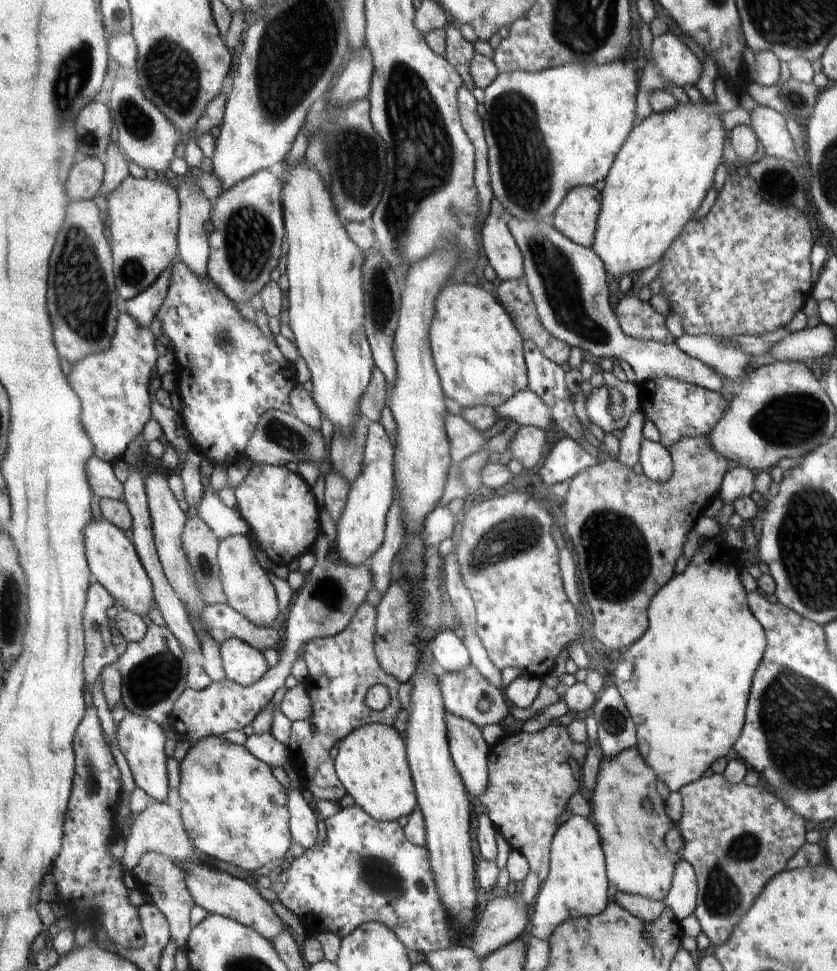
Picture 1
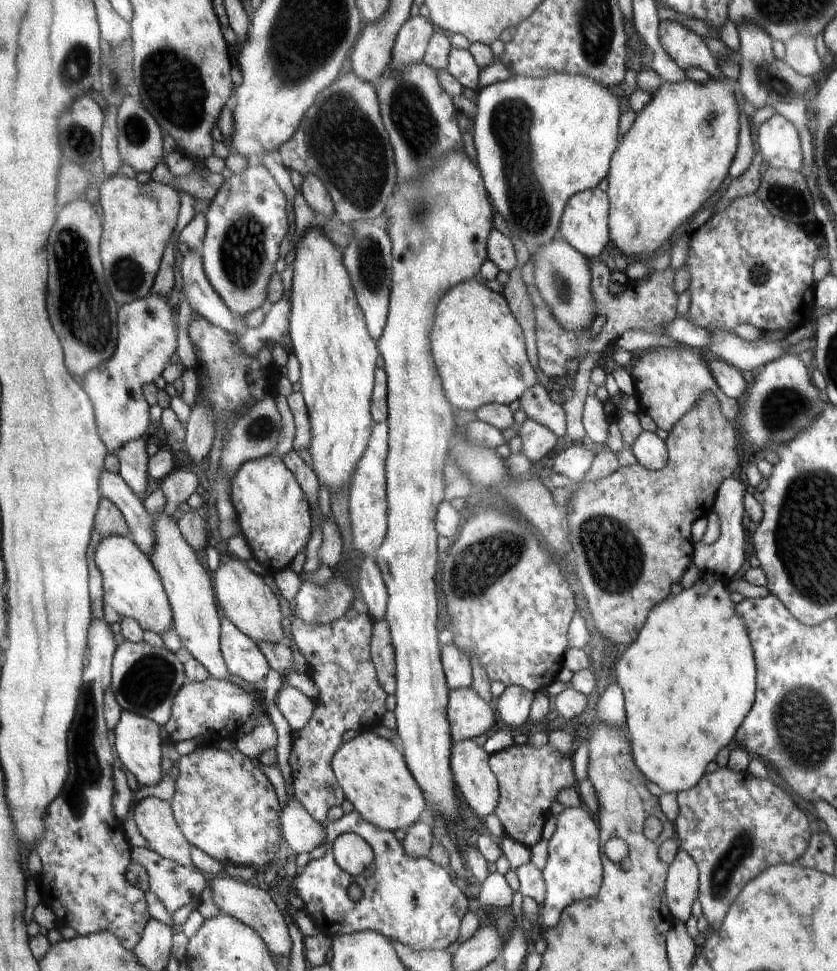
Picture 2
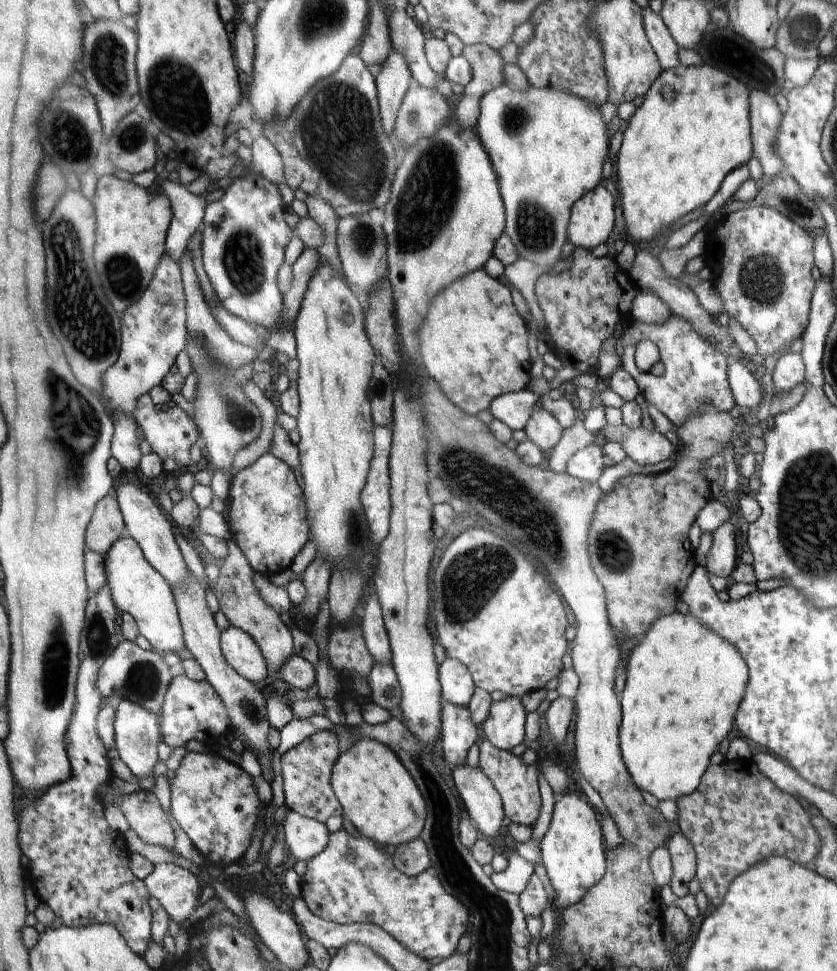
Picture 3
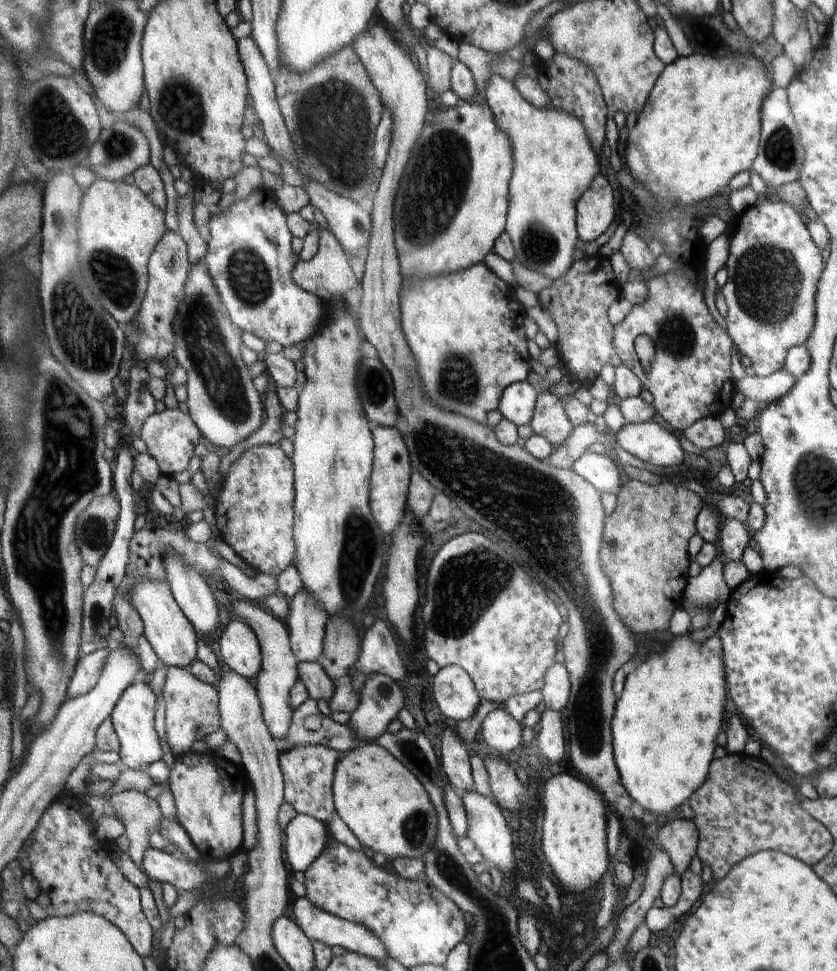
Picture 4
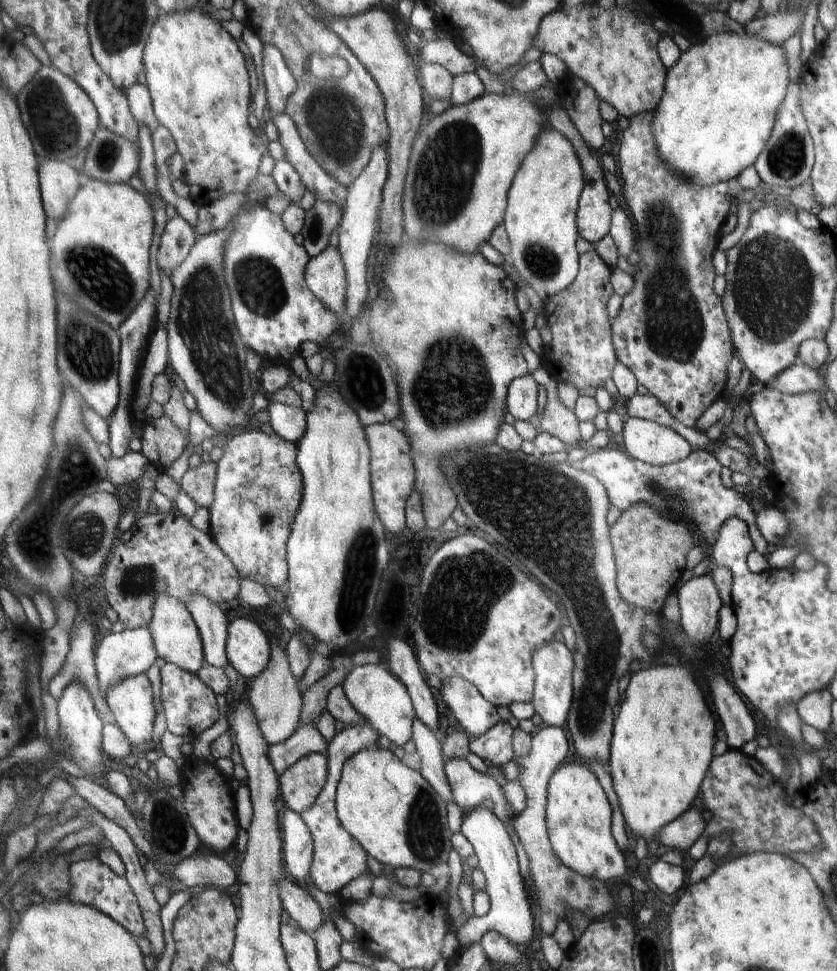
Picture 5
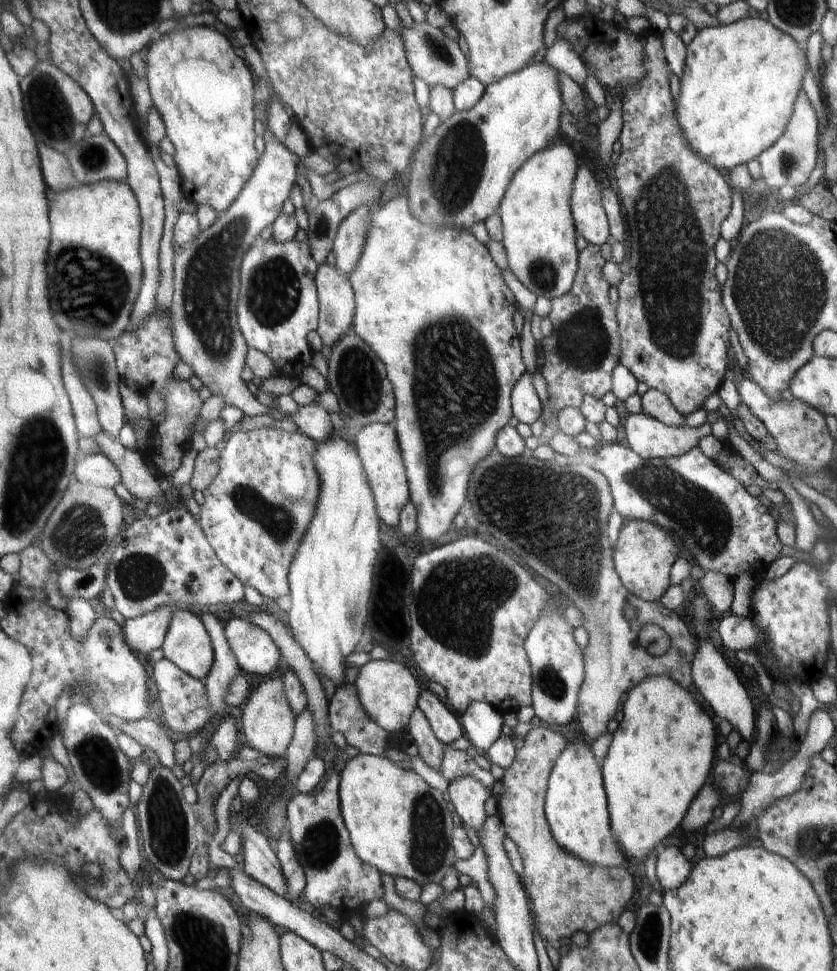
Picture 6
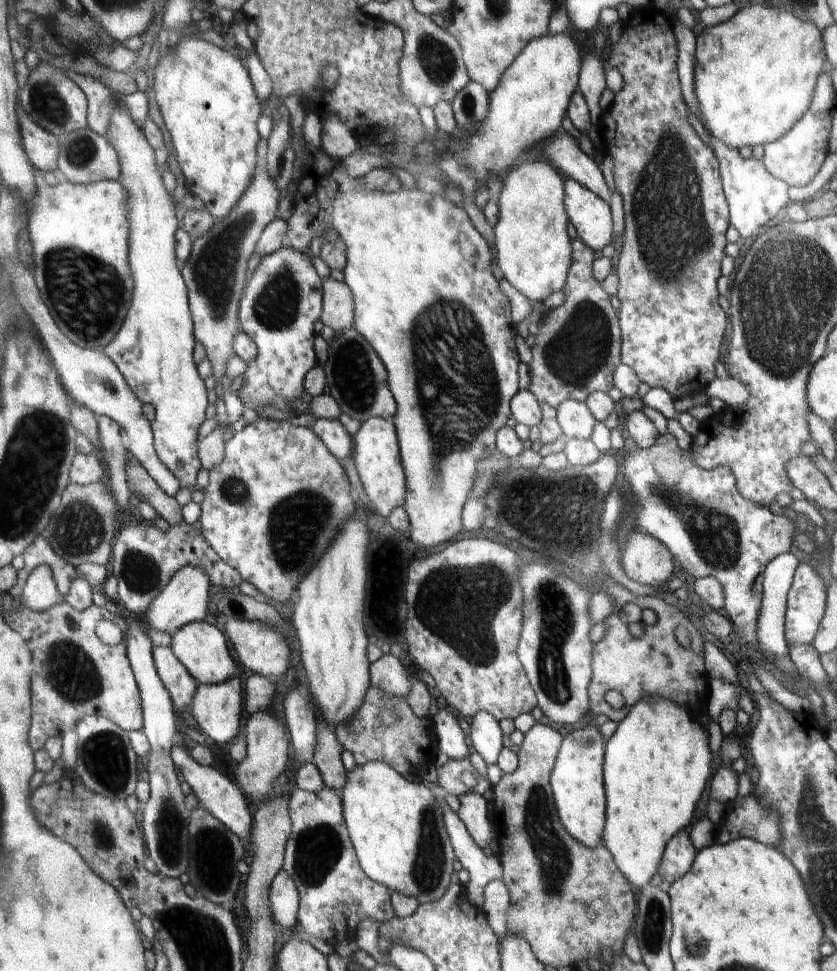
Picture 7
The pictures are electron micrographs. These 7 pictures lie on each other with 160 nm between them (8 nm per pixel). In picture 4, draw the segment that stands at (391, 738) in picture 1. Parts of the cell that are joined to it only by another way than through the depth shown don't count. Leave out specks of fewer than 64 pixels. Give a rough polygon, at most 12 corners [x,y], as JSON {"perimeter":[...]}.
{"perimeter":[[379,744],[337,762],[335,812],[362,846],[422,857],[436,813]]}

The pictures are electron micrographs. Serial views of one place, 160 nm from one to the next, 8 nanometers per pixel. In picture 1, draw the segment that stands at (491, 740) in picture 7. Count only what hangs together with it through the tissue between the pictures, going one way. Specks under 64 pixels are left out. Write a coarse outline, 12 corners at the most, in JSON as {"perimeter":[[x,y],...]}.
{"perimeter":[[450,629],[428,642],[436,669],[460,672],[471,663],[466,645]]}

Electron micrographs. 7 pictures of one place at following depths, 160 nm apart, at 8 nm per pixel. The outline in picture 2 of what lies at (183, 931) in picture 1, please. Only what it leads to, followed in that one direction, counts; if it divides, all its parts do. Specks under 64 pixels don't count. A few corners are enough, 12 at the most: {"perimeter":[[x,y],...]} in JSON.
{"perimeter":[[135,848],[170,914],[196,903],[206,878],[149,848]]}

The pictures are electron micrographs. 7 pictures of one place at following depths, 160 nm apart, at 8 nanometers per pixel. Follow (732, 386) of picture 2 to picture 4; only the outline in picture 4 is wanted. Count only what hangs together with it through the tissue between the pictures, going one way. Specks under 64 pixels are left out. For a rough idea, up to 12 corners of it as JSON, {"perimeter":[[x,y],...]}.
{"perimeter":[[780,369],[761,377],[747,373],[736,390],[758,402],[774,403],[795,384]]}

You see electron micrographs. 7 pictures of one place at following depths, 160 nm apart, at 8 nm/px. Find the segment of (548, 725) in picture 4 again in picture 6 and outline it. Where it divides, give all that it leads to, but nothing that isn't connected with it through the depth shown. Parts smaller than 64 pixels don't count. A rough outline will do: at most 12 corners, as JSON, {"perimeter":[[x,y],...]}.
{"perimeter":[[532,727],[498,803],[544,942],[616,923],[626,868],[569,853],[546,796],[562,734]]}

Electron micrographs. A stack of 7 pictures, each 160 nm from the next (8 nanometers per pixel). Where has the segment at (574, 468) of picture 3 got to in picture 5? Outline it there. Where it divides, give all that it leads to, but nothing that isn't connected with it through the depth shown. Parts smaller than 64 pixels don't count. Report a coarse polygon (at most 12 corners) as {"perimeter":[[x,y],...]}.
{"perimeter":[[588,450],[577,466],[620,512],[650,504],[712,546],[727,520],[768,542],[756,514],[722,486],[710,450],[655,466],[621,450]]}

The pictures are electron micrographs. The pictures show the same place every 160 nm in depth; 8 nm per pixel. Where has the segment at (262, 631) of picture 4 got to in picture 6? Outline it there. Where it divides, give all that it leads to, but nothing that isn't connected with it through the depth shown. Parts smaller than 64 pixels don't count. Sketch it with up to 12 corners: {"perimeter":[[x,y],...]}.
{"perimeter":[[281,678],[251,692],[239,711],[242,736],[268,757],[283,757],[296,713]]}

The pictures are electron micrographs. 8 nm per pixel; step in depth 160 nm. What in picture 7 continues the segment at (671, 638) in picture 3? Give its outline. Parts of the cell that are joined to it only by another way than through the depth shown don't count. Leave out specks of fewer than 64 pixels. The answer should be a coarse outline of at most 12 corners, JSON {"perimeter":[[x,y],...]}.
{"perimeter":[[640,700],[607,743],[603,845],[642,889],[712,774],[708,736]]}

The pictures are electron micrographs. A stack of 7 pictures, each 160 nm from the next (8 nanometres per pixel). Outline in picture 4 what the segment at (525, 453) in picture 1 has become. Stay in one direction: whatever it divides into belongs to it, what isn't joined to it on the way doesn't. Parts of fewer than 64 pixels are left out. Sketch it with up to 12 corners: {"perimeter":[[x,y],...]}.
{"perimeter":[[537,396],[529,427],[555,448],[573,426],[562,401]]}

